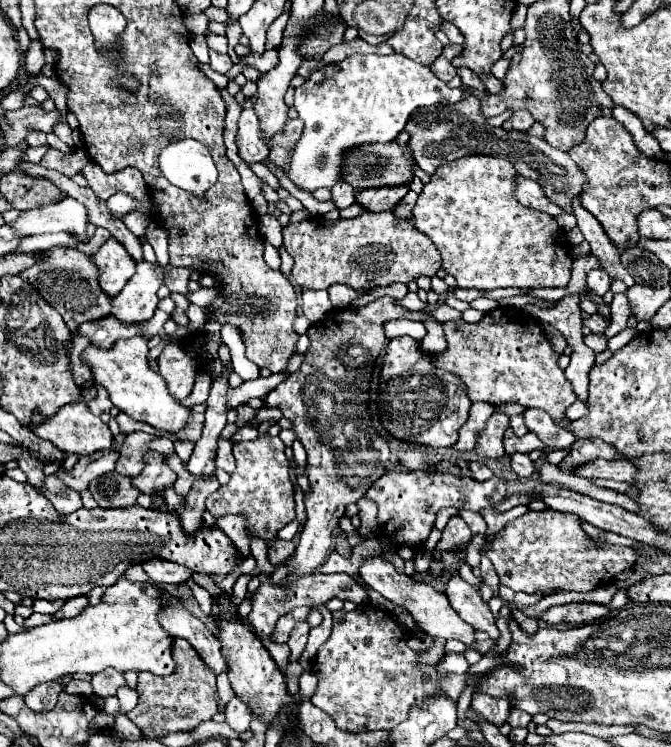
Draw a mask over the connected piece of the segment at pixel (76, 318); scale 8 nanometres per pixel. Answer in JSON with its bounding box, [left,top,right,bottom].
[21,248,113,332]

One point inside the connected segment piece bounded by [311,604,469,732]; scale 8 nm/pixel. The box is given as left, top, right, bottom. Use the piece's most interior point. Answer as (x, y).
(369, 678)

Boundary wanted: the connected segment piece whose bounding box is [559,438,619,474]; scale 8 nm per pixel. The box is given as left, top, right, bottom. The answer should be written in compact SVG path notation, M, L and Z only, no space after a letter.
M577 438L573 446L567 450L563 462L559 464L559 470L573 474L579 466L595 462L599 458L615 460L619 458L619 450L601 438Z

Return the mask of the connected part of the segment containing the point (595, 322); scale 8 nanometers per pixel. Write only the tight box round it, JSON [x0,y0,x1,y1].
[583,314,609,334]

